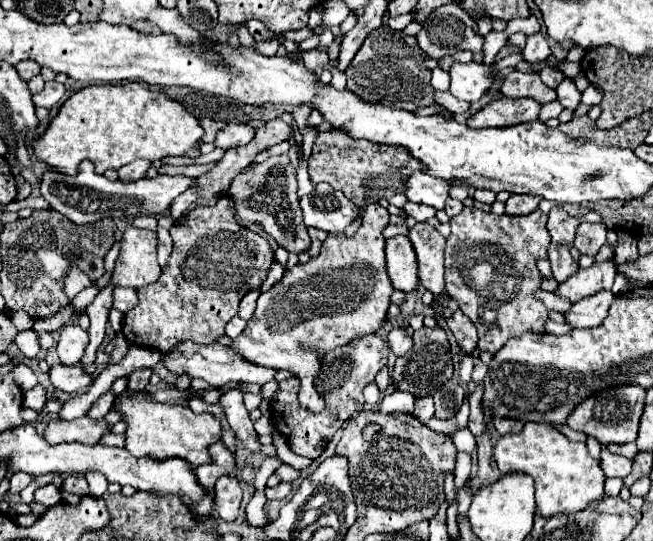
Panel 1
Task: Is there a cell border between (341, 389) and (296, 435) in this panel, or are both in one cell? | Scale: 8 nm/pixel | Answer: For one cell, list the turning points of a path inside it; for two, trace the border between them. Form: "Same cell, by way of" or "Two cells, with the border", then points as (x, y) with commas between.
Same cell, by way of (320, 418), (296, 433)

